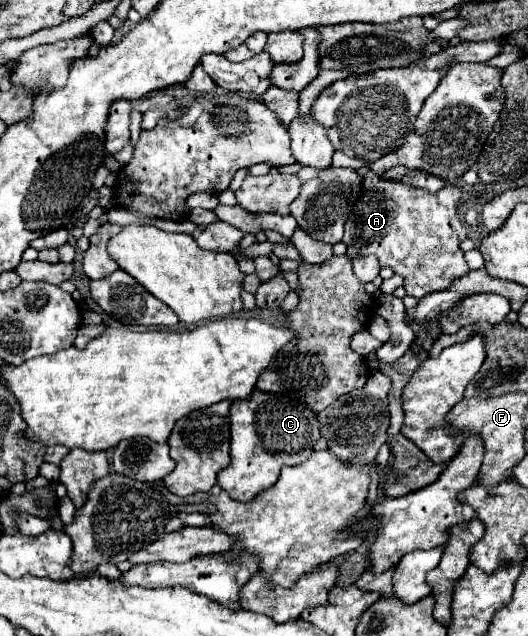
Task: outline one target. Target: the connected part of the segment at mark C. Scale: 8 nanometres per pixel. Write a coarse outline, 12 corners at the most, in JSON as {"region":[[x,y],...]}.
{"region":[[254,389],[232,403],[216,481],[248,503],[320,439],[316,411]]}

